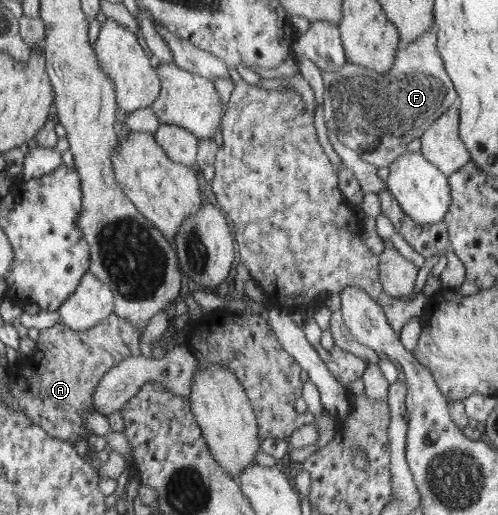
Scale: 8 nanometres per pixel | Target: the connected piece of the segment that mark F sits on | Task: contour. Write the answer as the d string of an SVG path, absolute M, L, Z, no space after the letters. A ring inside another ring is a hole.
M434 24L423 34L420 35L414 42L409 45L401 44L396 52L393 64L390 64L390 68L383 72L369 71L366 68L345 63L338 71L326 73L320 71L320 76L323 82L323 114L324 122L327 130L334 132L334 136L346 147L351 148L359 157L368 164L375 166L376 168L388 166L394 158L400 156L406 152L407 144L410 144L411 140L419 139L419 137L425 132L425 129L434 121L437 120L440 115L446 112L447 108L450 108L450 104L456 102L457 94L454 91L450 78L445 74L444 68L438 52L436 52L436 27Z

